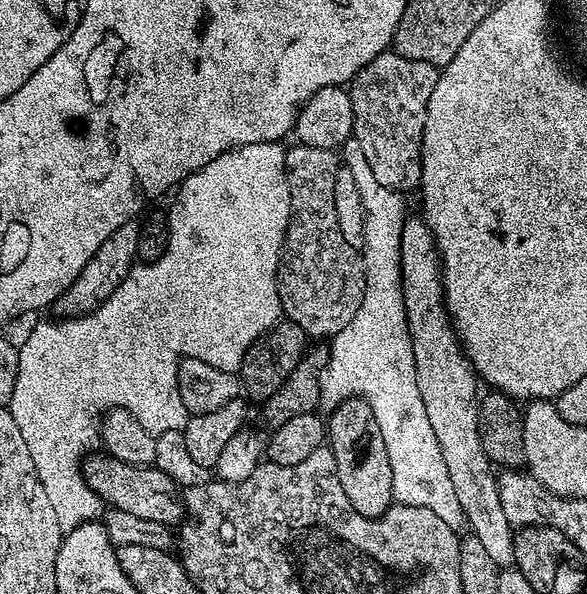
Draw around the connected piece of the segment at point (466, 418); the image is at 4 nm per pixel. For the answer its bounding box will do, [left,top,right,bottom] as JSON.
[401,217,514,568]

